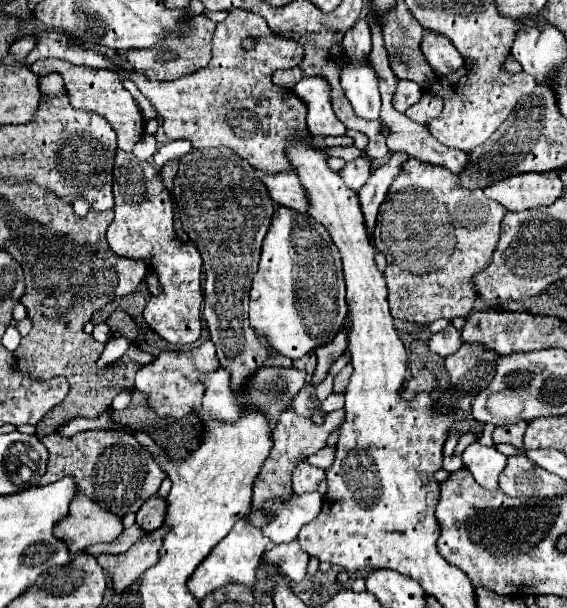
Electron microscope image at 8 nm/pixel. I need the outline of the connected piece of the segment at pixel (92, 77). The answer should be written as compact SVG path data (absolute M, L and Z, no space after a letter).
M37 60L31 64L31 70L37 76L45 76L47 72L59 72L65 80L67 92L69 92L69 100L75 108L85 108L91 112L97 112L101 116L105 116L111 126L117 132L117 146L119 150L131 152L135 142L145 134L143 128L143 116L139 112L139 108L135 106L131 94L125 90L123 80L117 72L111 72L107 68L89 68L89 66L75 66L69 62L61 62L61 60Z

